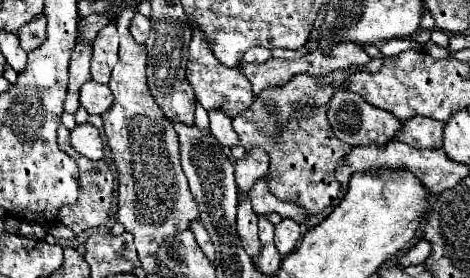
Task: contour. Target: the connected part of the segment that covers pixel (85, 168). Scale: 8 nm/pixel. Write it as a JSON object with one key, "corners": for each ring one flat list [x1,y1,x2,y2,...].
{"corners":[[60,126,58,128,58,144,62,150,66,150,72,158,76,158,78,162,78,168,80,168,80,192,78,192,78,200,76,204,72,206,64,206,60,210,60,220,62,224,66,224,70,230,74,230,76,234,80,234,82,230,88,230,88,228,96,228,96,226,102,226,106,224,108,220,108,212,110,212,110,206,112,206,112,194,114,194,114,176,112,176,112,170,108,166,106,160,90,160,90,158,84,158,82,154,76,154,76,150,72,150,72,146,68,144,68,136,70,136,70,130,66,126]]}

